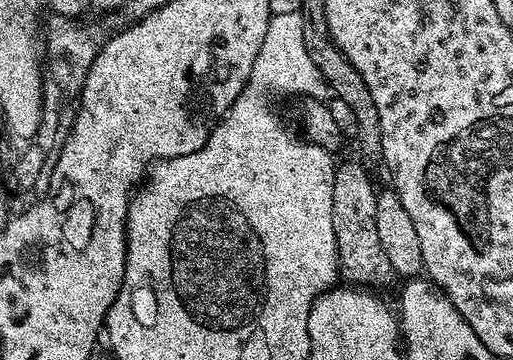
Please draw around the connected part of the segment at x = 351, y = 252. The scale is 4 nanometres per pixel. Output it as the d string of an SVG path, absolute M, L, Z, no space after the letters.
M340 161L333 176L333 232L337 240L339 253L338 277L347 284L371 284L367 282L400 281L399 273L389 264L389 256L385 256L385 248L381 248L381 240L377 236L377 186L371 183L367 170L359 162Z

